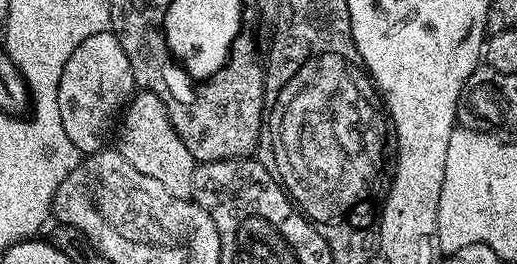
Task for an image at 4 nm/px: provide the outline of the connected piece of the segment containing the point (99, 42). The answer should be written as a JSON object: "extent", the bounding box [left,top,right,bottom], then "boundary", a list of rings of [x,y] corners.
{"extent":[58,30,136,155],"boundary":[[[110,30],[100,32],[96,36],[88,36],[88,40],[81,42],[76,52],[68,56],[58,89],[60,120],[64,124],[64,132],[68,132],[68,140],[76,144],[79,155],[96,154],[109,143],[106,142],[109,138],[111,141],[112,131],[124,107],[135,93],[136,87],[128,56],[124,56],[120,40],[116,40]]]}

